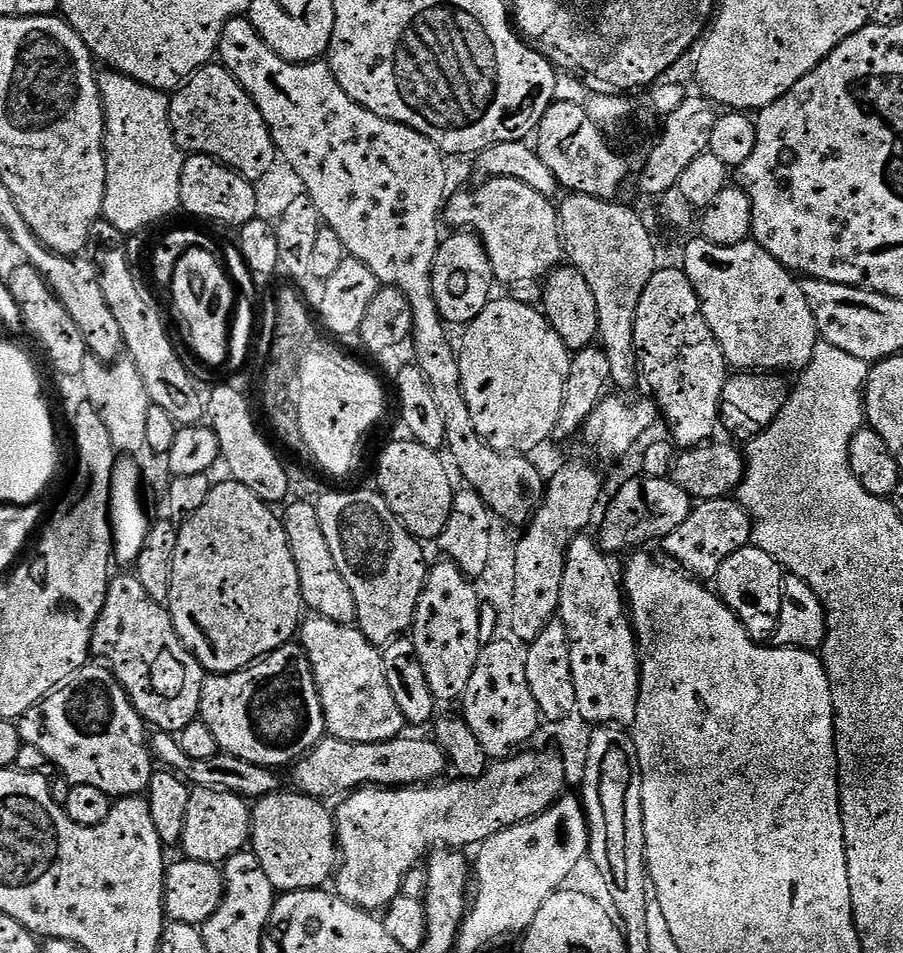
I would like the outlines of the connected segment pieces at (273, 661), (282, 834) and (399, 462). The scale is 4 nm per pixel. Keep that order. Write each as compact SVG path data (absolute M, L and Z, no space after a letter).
M289 642L241 672L220 674L215 680L216 684L204 685L199 719L214 730L221 753L281 770L303 760L325 739L320 691L308 656L299 643Z
M281 791L274 796L266 796L255 801L251 809L252 835L251 847L254 849L266 878L270 878L273 888L281 893L299 892L301 890L320 890L324 884L333 879L338 868L338 841L336 839L336 825L331 811L327 812L321 801L310 796L297 794L295 791Z
M411 438L403 439L394 441L380 456L378 492L413 536L424 542L435 541L444 533L452 513L452 480L433 449Z

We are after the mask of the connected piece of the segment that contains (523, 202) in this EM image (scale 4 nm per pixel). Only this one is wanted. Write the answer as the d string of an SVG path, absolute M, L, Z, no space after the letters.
M494 177L478 184L480 185L477 188L464 188L461 192L453 191L447 197L442 213L447 227L449 224L452 230L471 230L480 237L492 266L492 275L499 283L501 280L504 284L516 284L519 280L539 281L547 277L558 264L552 257L552 240L559 241L562 236L557 205L531 186L514 178Z

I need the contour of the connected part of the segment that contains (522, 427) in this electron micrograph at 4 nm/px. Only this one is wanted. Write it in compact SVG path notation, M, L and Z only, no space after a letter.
M493 299L467 325L464 336L464 349L458 352L460 362L460 381L474 422L474 430L496 452L509 454L532 454L532 451L545 439L551 437L552 431L562 410L564 383L572 369L572 356L568 347L558 338L558 334L548 325L543 311L531 308L520 300Z

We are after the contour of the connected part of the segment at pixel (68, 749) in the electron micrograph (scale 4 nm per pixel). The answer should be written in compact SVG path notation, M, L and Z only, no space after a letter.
M89 662L85 664L84 667L79 668L76 671L76 675L71 676L65 684L61 684L56 691L51 692L50 695L39 700L30 710L26 710L26 714L20 717L18 725L23 743L40 750L45 756L47 763L51 765L52 768L53 766L56 767L62 774L60 776L70 785L81 784L82 786L94 786L97 790L102 790L106 795L113 798L127 798L129 796L143 797L145 793L151 789L152 777L154 775L154 767L152 768L152 764L154 765L154 748L150 743L149 725L146 723L144 717L141 716L140 711L132 705L128 691L118 683L111 668L105 666L103 663Z

